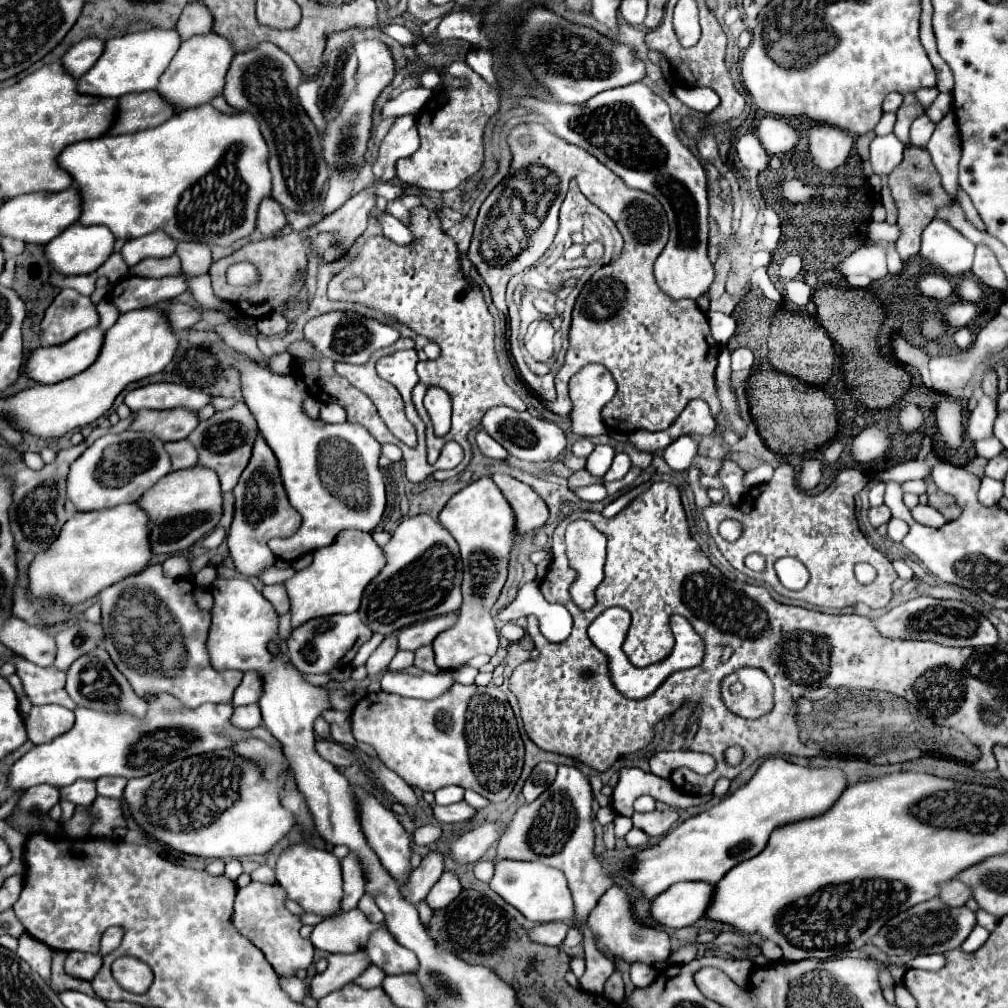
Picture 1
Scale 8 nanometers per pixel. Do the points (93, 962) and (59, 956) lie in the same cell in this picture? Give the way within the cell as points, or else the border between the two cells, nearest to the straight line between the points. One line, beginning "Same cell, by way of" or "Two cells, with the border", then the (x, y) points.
Two cells, with the border (69, 952), (68, 958), (65, 962), (65, 970), (69, 974), (72, 974), (73, 976), (85, 980), (91, 980)

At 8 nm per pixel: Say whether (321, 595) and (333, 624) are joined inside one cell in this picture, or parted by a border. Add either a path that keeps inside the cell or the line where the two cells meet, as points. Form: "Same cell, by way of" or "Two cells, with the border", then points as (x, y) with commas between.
Two cells, with the border (293, 630), (297, 629), (298, 627), (301, 627), (302, 625), (304, 625), (304, 623), (307, 623), (312, 619), (317, 619), (318, 617), (357, 612)

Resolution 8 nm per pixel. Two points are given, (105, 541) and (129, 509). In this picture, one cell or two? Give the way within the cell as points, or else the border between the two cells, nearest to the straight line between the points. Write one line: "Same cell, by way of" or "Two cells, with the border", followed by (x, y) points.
Same cell, by way of (117, 525)

